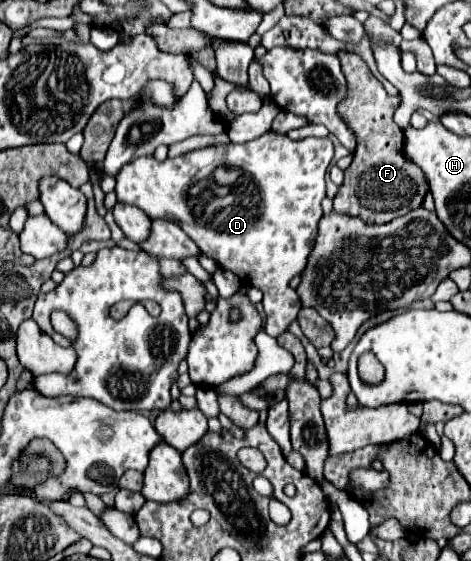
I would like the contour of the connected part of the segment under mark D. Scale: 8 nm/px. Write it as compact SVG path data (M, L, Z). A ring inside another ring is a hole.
M265 132L263 136L243 142L243 144L223 144L223 146L207 146L183 156L167 158L163 162L153 156L135 158L125 164L115 176L117 186L115 194L119 202L135 204L141 208L151 220L155 218L171 218L175 220L185 234L199 246L199 250L217 262L219 268L227 268L235 272L245 284L253 284L263 292L263 308L267 314L265 332L269 336L283 334L289 324L297 318L297 292L289 288L289 282L303 272L307 266L307 256L313 248L317 236L317 224L323 216L321 200L325 198L325 172L333 160L333 142L329 138L303 138L291 140L287 134ZM217 166L239 168L241 182L237 182L237 190L233 200L225 196L221 202L205 204L203 194L191 194L191 186L199 182L199 178L211 178Z

